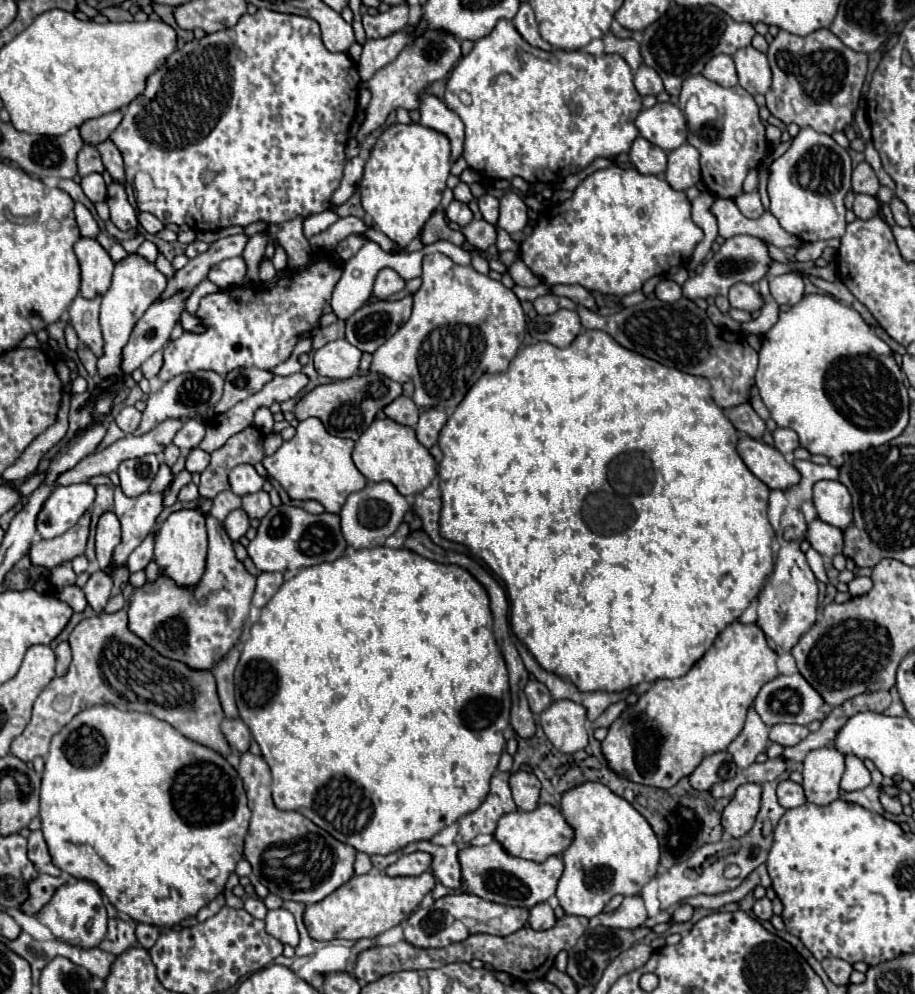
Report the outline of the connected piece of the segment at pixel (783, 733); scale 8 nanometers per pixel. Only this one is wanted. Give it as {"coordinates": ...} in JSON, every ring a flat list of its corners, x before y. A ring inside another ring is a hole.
{"coordinates":[[773,725,769,739,783,747,793,747,793,745,801,743,807,735,809,735,809,731,803,725]]}

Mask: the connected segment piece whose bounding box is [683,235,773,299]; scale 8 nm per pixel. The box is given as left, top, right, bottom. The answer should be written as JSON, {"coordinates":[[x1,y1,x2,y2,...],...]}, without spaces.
{"coordinates":[[735,235,729,237,719,251,713,253,713,257,709,259,709,263,705,263,703,271,697,273,695,277,691,275,685,285,683,285,683,295,687,299,697,299,697,297,717,297,717,295,727,295,729,289,735,283,759,283,763,277,767,277,769,273,769,265,773,263,767,243,763,243,759,237,751,237,751,235]]}

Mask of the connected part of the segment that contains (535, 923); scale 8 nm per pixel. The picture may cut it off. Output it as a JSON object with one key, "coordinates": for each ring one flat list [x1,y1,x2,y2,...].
{"coordinates":[[539,903,531,909,531,915,529,915,529,925,531,929,535,931,545,931,545,929,551,929,555,927,557,919,553,915,553,909,549,907,549,903]]}

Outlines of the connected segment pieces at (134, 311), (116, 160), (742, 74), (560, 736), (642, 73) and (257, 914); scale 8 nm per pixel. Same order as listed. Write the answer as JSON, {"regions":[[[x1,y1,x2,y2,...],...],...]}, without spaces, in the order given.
{"regions":[[[129,255,127,259,119,261,115,265,113,273,113,283,109,291,103,295,101,303,101,331,103,331,103,355,97,359,97,377,99,377,99,397,93,403,93,419,103,421,111,409,113,409,113,399,117,397,119,389,109,389,115,383,123,383,123,387,135,387,137,383,131,375,125,375,121,369,123,361,123,347,127,345,135,323,143,317,143,313,161,297,161,293,167,289,167,277,151,263,147,263,139,255]],[[105,141,105,143,99,145,97,149,99,149,101,159,103,159,103,165,105,165,105,169,109,171,109,175,113,177,113,181,125,185,127,179,125,179,125,169,123,169,123,157,121,157,121,153,115,149,115,145,113,145,111,141]],[[743,47,733,55,733,61,737,65,737,73,739,73,739,85,751,93,767,93,771,87,771,69,767,63,767,57,763,53,759,53,757,49]],[[553,701,541,715,541,727,547,739,561,753,575,753,587,745,587,709,575,701]],[[641,65,635,73,635,89,639,91,641,97,645,97,645,95,659,95,665,87,661,77,655,73,655,69]],[[249,897,245,899,245,911,251,913,255,919,263,919,267,915,267,907,259,897]]]}

